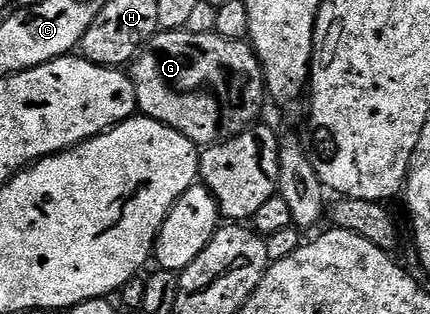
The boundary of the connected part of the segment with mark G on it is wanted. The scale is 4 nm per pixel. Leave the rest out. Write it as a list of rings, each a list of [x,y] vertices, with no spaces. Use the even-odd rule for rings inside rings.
[[[159,31],[146,42],[144,48],[134,58],[129,66],[130,82],[134,84],[136,99],[138,100],[137,112],[144,117],[150,117],[153,121],[164,123],[180,135],[184,135],[193,145],[207,147],[217,144],[221,141],[232,140],[234,136],[240,135],[250,126],[259,120],[262,113],[262,104],[268,101],[266,92],[266,81],[262,78],[262,64],[258,62],[258,57],[254,54],[253,48],[245,40],[234,40],[232,38],[222,37],[215,31],[209,33],[190,33],[191,31]]]

